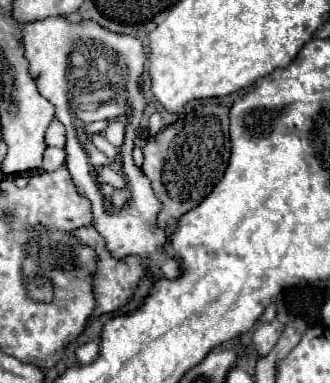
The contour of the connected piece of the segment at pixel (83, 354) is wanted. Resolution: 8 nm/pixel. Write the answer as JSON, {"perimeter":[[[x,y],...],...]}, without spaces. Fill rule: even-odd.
{"perimeter":[[[88,342],[84,344],[82,348],[76,350],[76,358],[82,362],[82,364],[92,364],[96,358],[98,358],[98,344],[96,342]]]}

